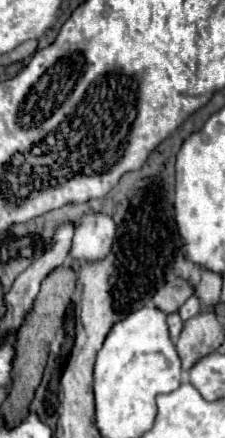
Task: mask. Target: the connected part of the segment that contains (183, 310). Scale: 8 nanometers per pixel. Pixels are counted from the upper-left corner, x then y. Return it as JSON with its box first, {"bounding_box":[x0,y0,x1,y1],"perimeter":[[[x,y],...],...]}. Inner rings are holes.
{"bounding_box":[180,295,200,321],"perimeter":[[[192,295],[182,307],[180,307],[180,317],[184,319],[184,321],[188,321],[190,317],[194,317],[194,315],[198,315],[200,313],[200,297],[198,295]]]}

